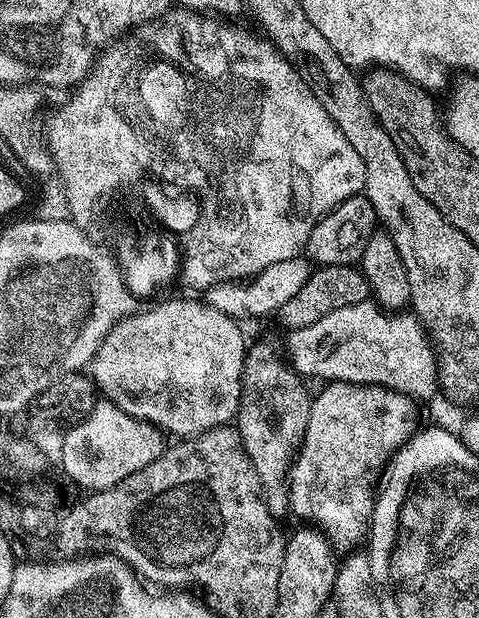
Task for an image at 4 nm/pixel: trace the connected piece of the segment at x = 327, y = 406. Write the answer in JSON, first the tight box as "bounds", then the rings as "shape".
{"bounds":[289,380,420,554],"shape":[[[333,380],[320,388],[323,389],[319,393],[314,393],[309,410],[309,426],[305,426],[305,438],[291,465],[289,508],[303,522],[310,522],[318,528],[327,537],[332,549],[339,551],[340,548],[343,554],[347,554],[358,549],[355,547],[362,540],[364,543],[368,535],[371,515],[375,509],[377,485],[390,465],[392,456],[420,431],[420,405],[410,396],[376,384],[350,384]]]}

